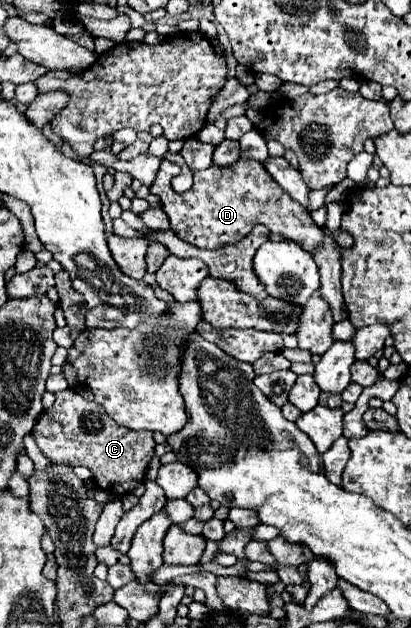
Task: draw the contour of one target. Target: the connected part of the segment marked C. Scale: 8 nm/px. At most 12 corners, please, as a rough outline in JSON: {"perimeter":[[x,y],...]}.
{"perimeter":[[71,389],[33,439],[113,497],[145,481],[153,433],[121,427]]}

